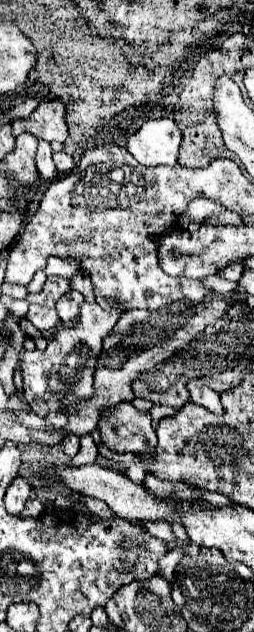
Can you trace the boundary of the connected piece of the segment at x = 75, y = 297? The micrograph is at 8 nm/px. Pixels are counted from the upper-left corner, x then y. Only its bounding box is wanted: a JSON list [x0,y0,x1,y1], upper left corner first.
[56,290,84,322]

